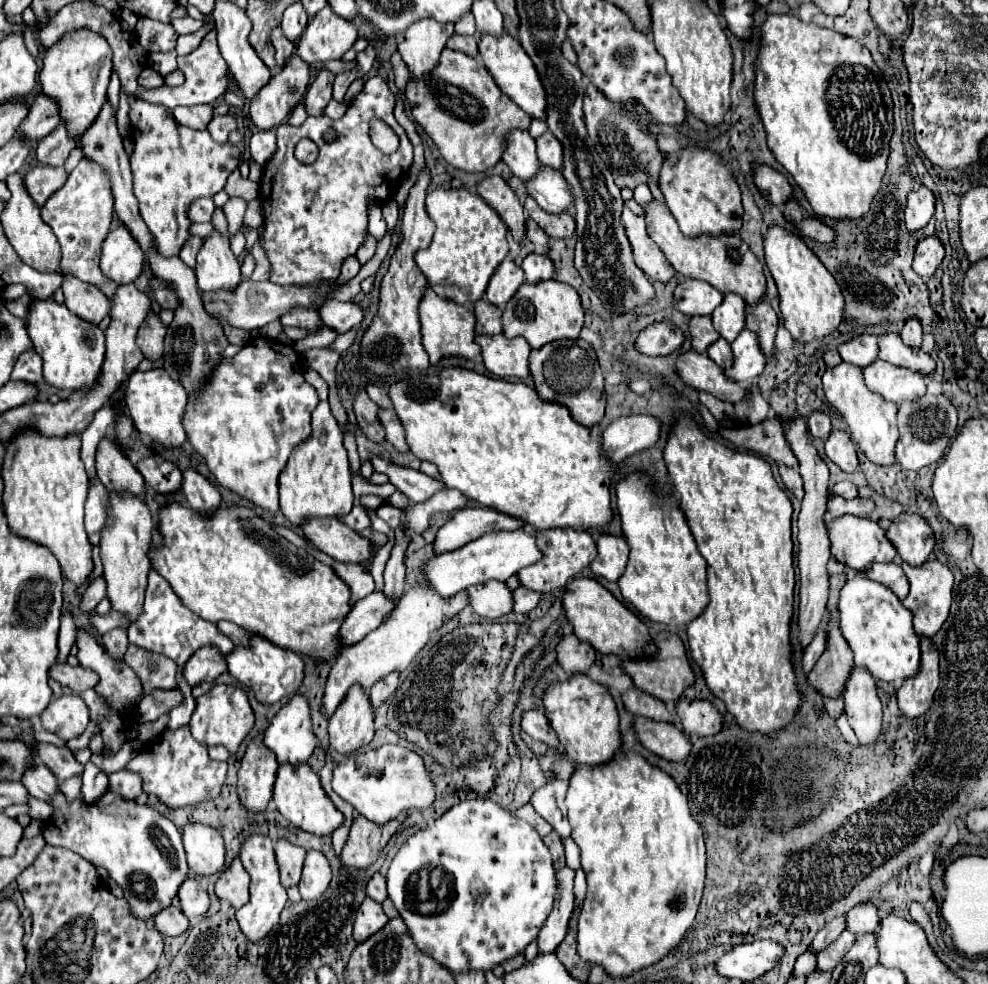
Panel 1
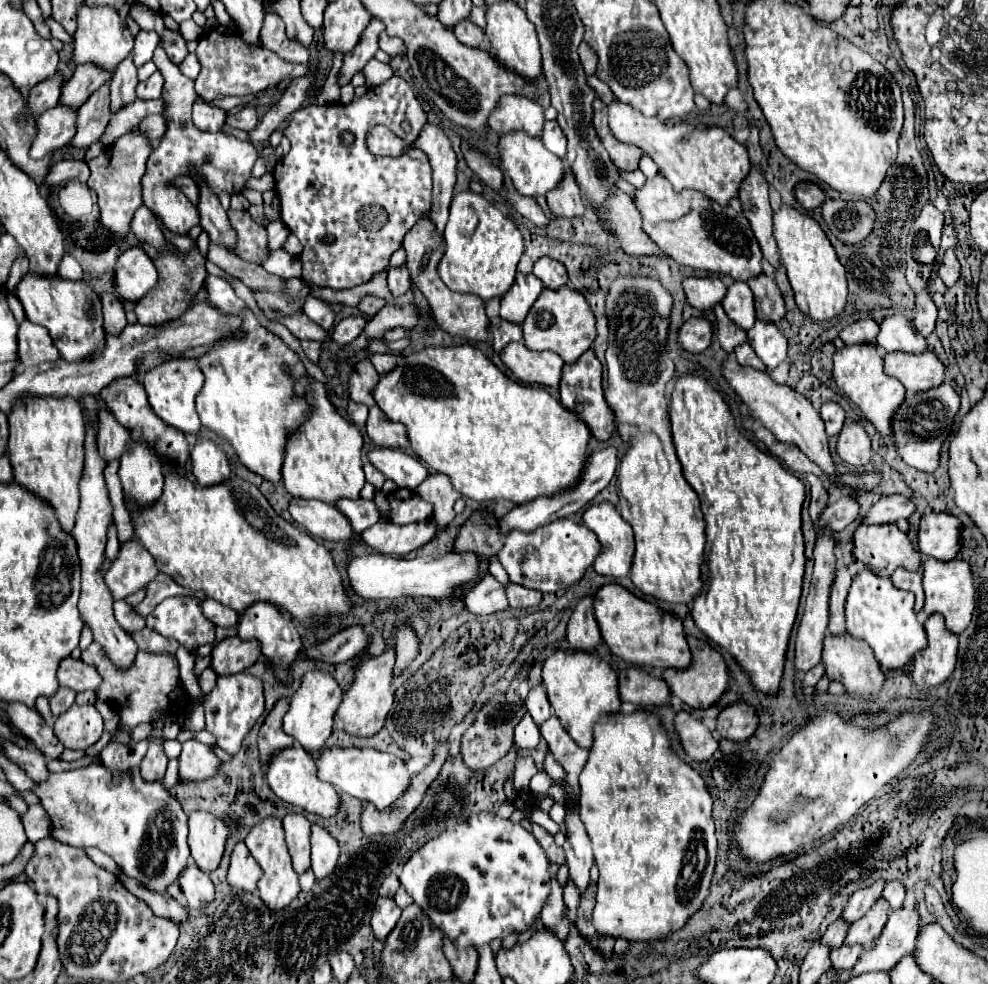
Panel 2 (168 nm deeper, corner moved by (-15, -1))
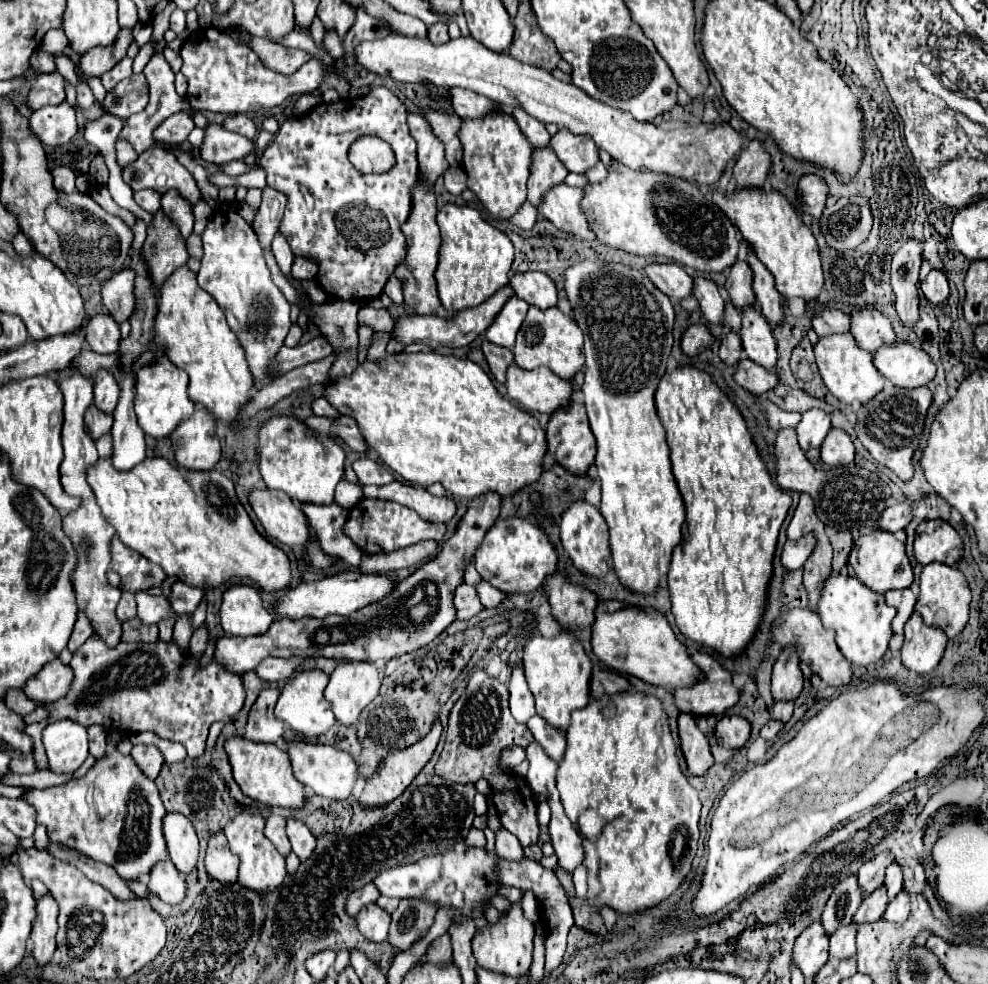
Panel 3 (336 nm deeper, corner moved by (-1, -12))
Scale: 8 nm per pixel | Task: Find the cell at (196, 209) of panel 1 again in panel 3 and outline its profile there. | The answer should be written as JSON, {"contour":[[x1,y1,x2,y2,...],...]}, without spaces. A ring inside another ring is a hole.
{"contour":[[142,190,142,192,134,192,134,200,142,210,154,214,158,210,158,204,160,204,160,194,150,192,150,190]]}

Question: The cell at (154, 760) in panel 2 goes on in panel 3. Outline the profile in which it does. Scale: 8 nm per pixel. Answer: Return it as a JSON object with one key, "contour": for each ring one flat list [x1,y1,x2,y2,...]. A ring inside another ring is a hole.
{"contour":[[138,744,132,748,132,758,136,760,136,764,142,768,142,772,146,772,146,776,150,776,152,780,158,776,162,764,164,764,164,756,156,746,146,746,146,744]]}

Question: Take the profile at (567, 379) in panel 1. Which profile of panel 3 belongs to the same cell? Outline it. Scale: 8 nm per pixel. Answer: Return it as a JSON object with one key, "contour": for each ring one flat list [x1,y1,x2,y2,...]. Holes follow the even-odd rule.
{"contour":[[572,402,568,408,558,410,556,416,550,418,546,426,546,444,548,444,548,454,558,464,562,464,568,472,576,476,588,476,588,470,594,464,594,456,596,456,596,440,586,420,586,410,582,404]]}

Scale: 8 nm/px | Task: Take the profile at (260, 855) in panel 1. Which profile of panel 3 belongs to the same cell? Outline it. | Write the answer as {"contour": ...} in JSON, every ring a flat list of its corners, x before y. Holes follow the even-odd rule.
{"contour":[[248,810,240,812,236,818,232,818,224,826,224,834,230,842,232,852,240,856,240,874,238,882,246,888,252,888,260,894,272,892,276,886,282,884,286,876,286,866,284,866,284,856,274,848,274,844,264,836,264,818,260,814,252,814]]}

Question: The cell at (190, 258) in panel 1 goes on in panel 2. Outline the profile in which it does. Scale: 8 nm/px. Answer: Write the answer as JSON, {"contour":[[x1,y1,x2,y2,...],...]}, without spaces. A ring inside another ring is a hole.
{"contour":[[160,223,160,227,162,227,166,239,168,239,179,251,189,251,194,245,196,245,194,239,188,238,188,236,174,234,168,231,162,223]]}

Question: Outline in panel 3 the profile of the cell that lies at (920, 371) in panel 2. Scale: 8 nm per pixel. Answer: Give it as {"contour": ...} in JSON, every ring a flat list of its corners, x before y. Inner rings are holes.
{"contour":[[894,340,892,344,878,348,874,354,874,366,886,380,900,388,926,386,936,374,932,358,904,340]]}

